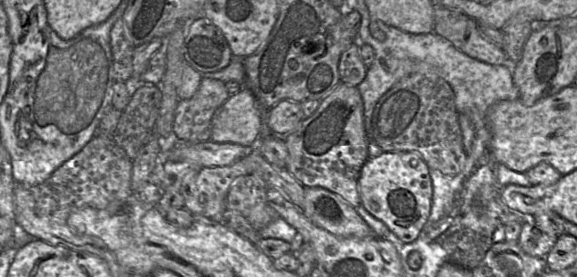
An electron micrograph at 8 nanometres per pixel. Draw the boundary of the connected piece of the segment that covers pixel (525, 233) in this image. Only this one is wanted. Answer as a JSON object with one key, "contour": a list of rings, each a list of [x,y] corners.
{"contour":[[[524,215],[522,229],[517,240],[519,247],[533,257],[545,257],[558,239],[558,235],[549,235],[534,224],[533,215]]]}

